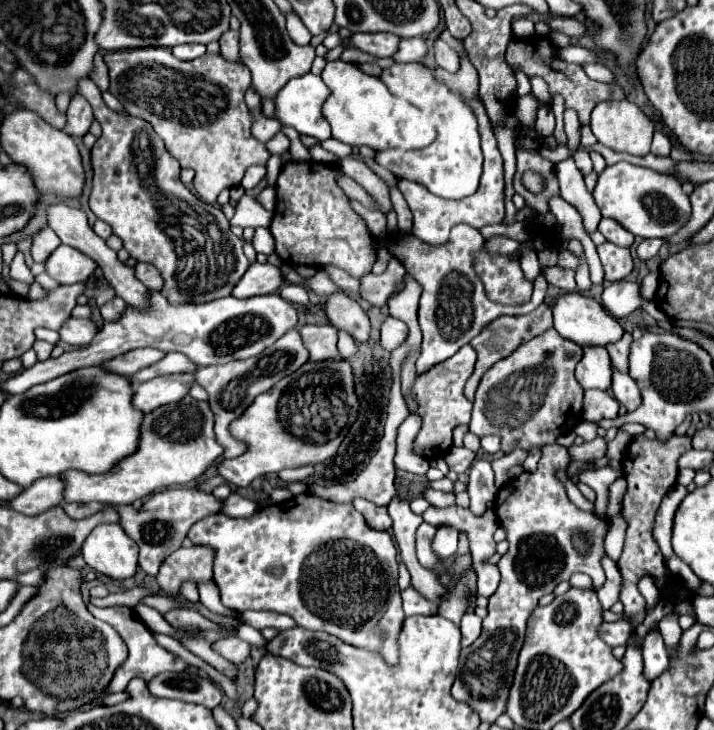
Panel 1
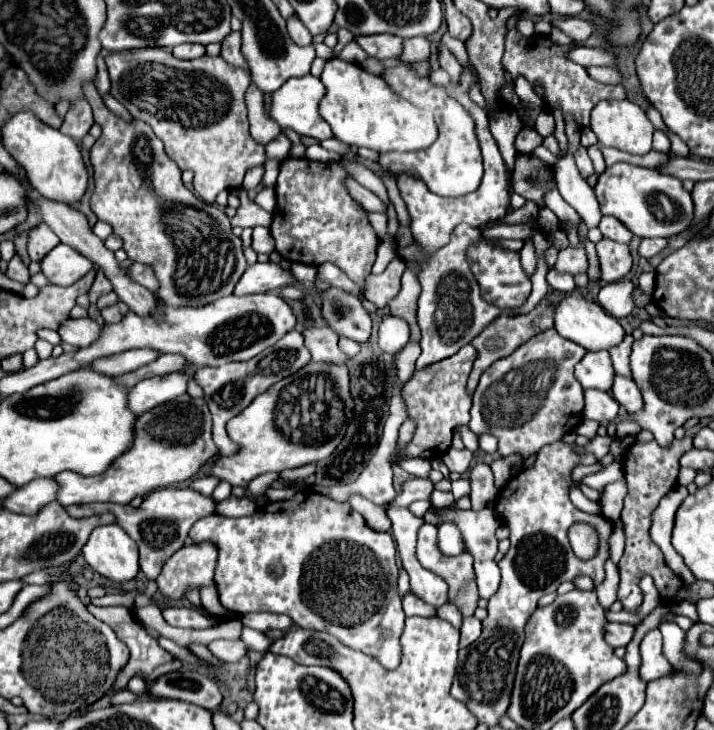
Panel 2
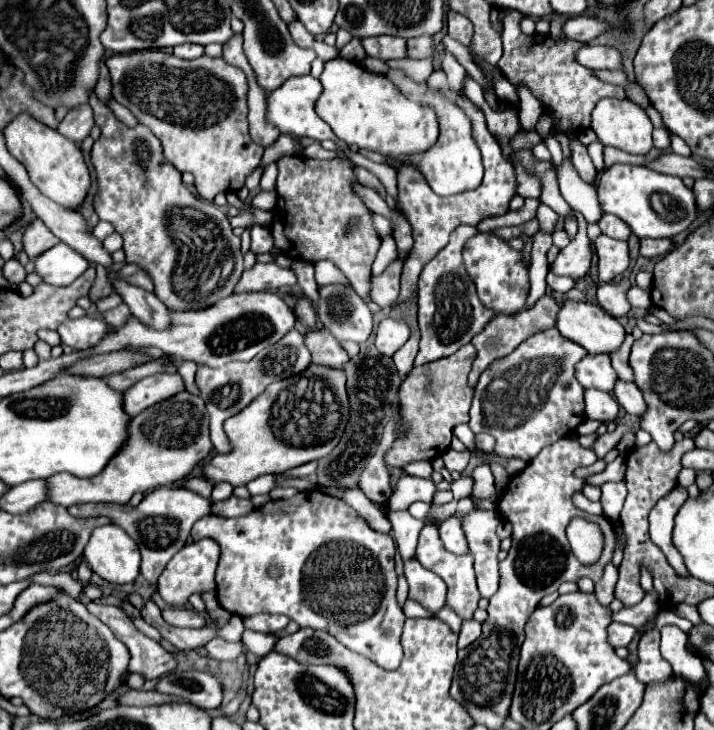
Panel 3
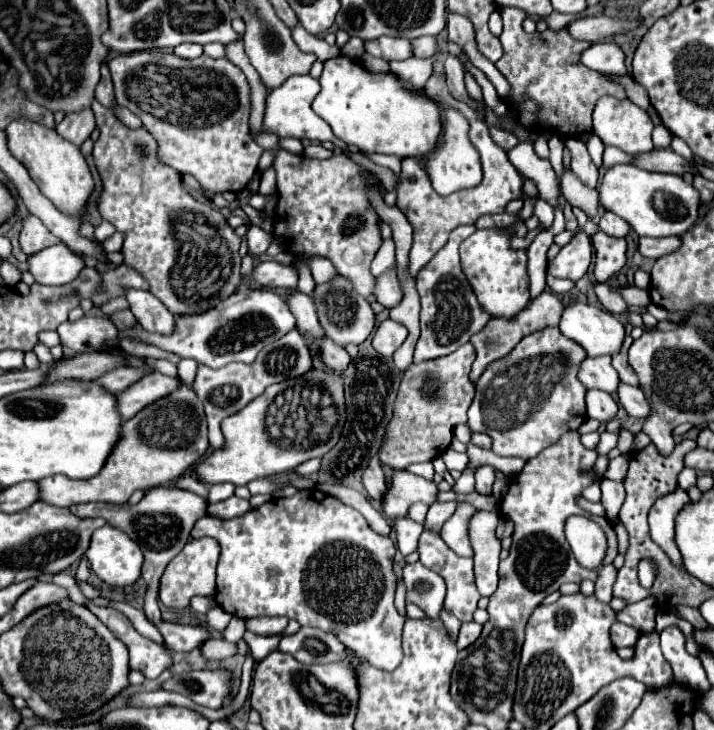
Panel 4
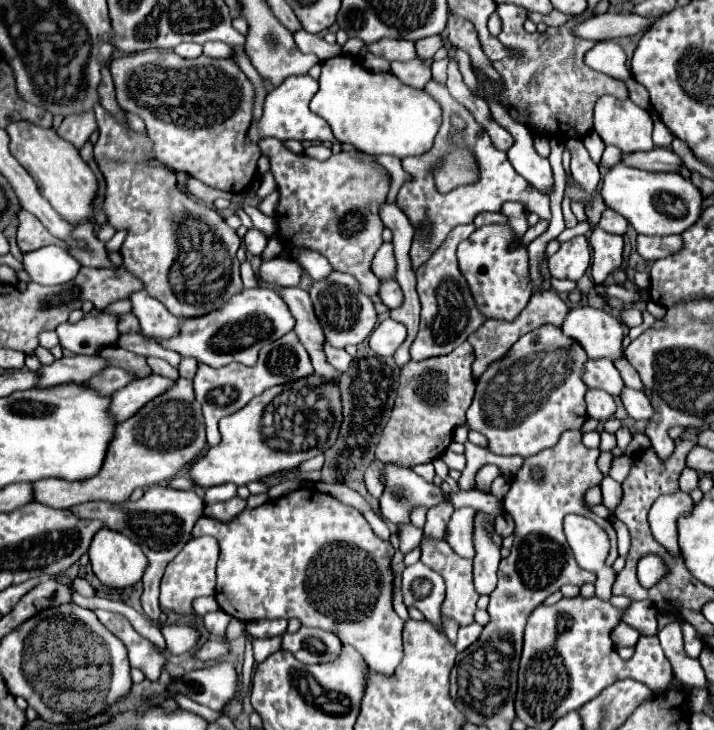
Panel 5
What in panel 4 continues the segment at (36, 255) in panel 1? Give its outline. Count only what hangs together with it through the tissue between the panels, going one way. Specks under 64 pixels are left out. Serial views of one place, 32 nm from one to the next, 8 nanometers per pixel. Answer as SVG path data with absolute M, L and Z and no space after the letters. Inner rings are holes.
M28 216L24 220L22 232L20 232L20 244L22 244L22 250L28 256L32 256L32 254L56 244L56 236L36 216Z

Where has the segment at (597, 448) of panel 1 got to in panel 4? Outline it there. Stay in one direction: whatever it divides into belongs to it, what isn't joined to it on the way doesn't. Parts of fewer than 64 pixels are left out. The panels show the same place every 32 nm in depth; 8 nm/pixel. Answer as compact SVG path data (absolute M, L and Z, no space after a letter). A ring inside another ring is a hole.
M607 431L603 432L600 435L600 440L596 447L598 454L599 455L608 454L613 448L617 446L617 443L618 443L617 433L610 433Z

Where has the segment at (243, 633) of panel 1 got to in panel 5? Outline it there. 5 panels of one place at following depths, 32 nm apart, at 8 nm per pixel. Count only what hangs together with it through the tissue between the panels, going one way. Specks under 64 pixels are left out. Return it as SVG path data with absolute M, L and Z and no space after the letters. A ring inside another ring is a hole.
M248 634L248 638L252 640L254 658L256 658L258 662L262 662L264 658L268 658L272 652L280 650L280 642L282 642L280 636L274 636L274 638L254 638L254 636Z

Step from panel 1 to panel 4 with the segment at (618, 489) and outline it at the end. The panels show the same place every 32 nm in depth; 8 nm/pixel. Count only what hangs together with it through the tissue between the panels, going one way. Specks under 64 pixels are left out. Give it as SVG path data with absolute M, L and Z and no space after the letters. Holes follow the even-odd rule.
M602 480L600 488L602 488L602 500L600 502L602 502L604 510L606 510L606 518L610 522L616 522L620 506L622 506L624 496L626 496L624 484L622 482L614 482L614 480Z

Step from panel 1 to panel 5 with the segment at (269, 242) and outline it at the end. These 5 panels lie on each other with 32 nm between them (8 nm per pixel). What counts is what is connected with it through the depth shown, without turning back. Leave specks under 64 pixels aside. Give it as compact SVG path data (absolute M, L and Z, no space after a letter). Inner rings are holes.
M250 228L244 236L244 244L246 244L246 250L252 254L252 256L258 256L264 252L266 244L268 244L268 236L264 232L260 232L258 228Z

